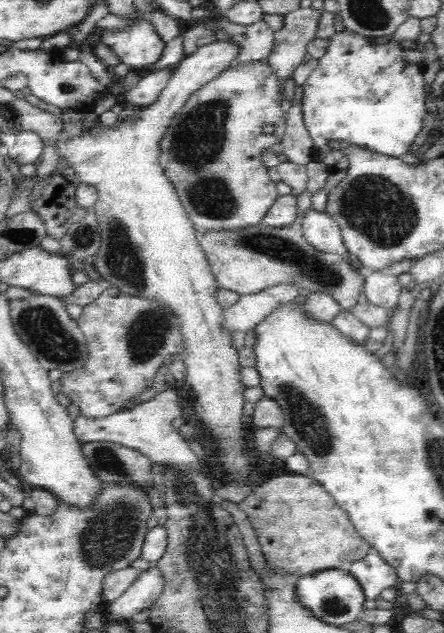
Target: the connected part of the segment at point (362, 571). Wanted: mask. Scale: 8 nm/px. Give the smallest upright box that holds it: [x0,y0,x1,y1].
[348,548,398,609]

